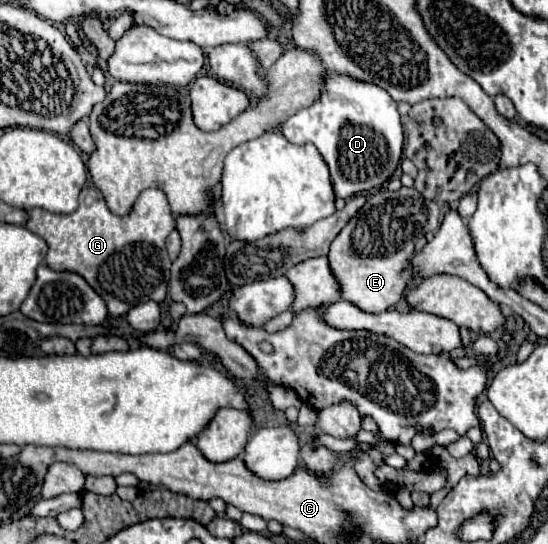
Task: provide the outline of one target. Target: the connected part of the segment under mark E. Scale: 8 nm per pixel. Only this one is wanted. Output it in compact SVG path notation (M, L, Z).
M401 186L397 192L379 190L347 222L331 244L329 264L341 286L341 298L365 312L395 308L409 284L415 242L439 228L439 206L415 188Z

